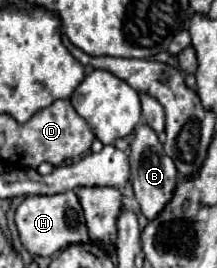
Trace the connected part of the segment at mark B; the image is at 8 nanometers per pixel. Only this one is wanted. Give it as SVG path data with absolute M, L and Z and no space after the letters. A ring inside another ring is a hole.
M139 125L135 129L135 141L131 143L129 163L131 163L131 173L133 173L131 183L133 183L133 191L135 191L135 197L139 201L141 213L149 221L153 221L163 211L163 205L167 205L167 201L171 201L171 193L175 193L177 169L175 169L171 157L165 155L161 141L157 139L157 135L155 135L155 131L151 127Z

